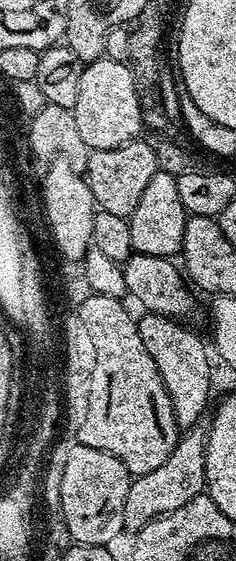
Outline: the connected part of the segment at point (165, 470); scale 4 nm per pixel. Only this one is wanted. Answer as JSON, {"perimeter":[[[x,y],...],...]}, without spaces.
{"perimeter":[[[191,429],[180,434],[173,453],[169,453],[169,458],[158,469],[153,469],[153,473],[134,476],[129,485],[129,497],[125,497],[124,528],[128,532],[131,530],[131,533],[138,533],[149,521],[173,513],[173,509],[181,509],[181,505],[193,501],[193,497],[204,494],[207,485],[206,452],[204,432]]]}

